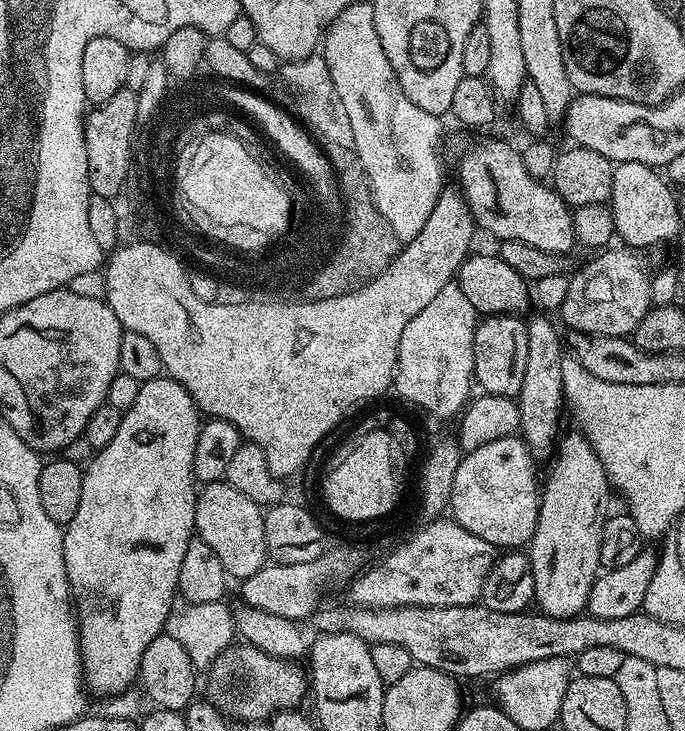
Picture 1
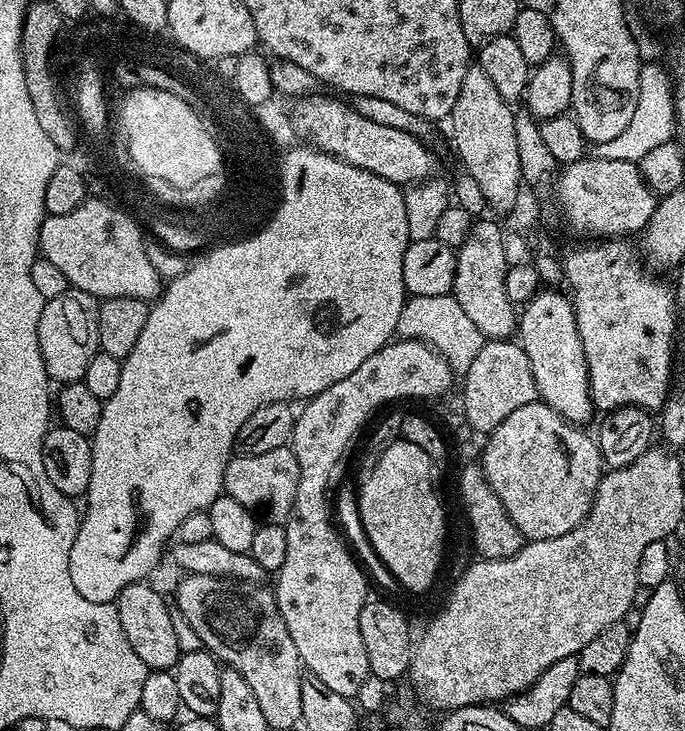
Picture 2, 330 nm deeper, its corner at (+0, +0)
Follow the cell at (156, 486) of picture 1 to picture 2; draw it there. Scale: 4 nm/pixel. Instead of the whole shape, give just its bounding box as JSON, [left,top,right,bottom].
[70,146,410,604]

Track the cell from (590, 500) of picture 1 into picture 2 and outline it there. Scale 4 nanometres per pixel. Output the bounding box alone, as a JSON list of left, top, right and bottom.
[518,290,594,426]

